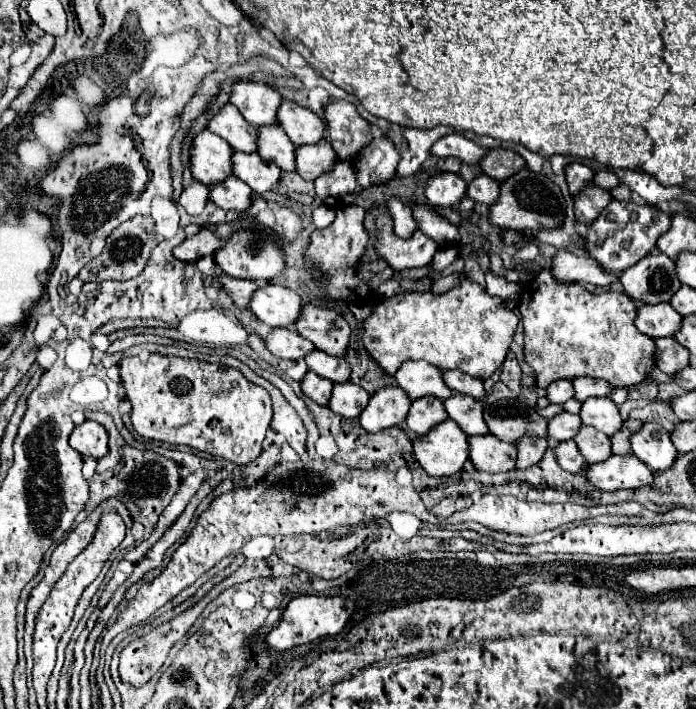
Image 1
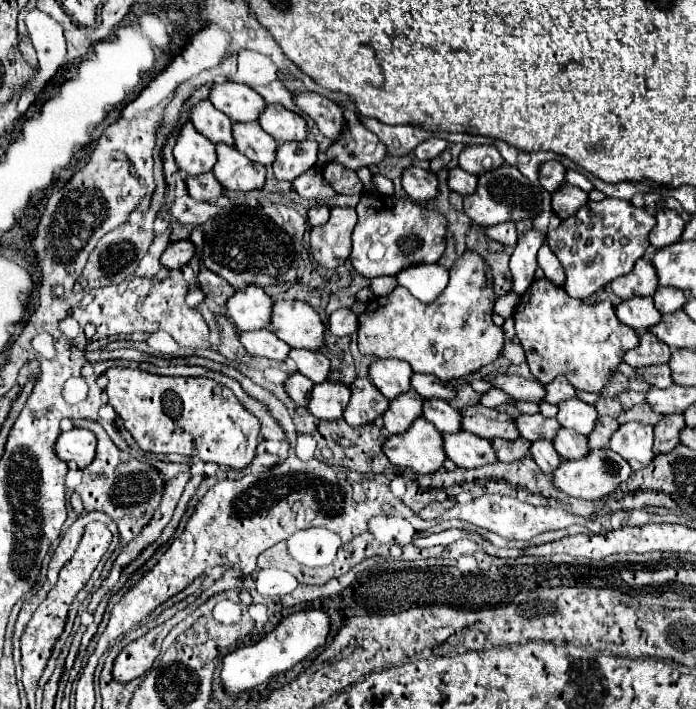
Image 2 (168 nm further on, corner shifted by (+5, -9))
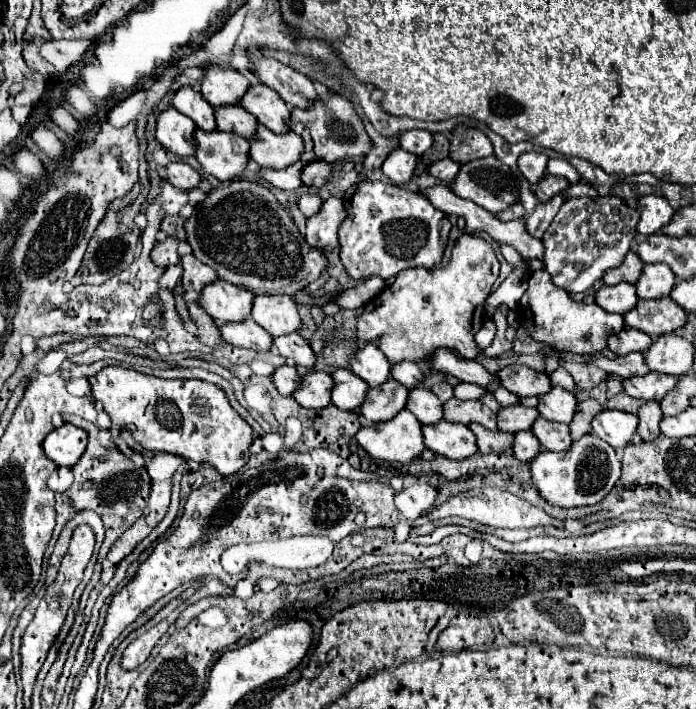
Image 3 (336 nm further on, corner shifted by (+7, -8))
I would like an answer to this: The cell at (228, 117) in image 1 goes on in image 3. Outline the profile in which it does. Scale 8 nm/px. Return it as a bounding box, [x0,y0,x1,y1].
[172,86,216,130]

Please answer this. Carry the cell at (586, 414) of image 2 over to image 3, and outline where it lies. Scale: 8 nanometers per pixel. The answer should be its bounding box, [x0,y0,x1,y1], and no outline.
[538,386,576,424]

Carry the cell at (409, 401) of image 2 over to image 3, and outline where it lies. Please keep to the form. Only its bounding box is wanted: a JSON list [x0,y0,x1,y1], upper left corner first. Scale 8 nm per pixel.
[360,382,408,424]

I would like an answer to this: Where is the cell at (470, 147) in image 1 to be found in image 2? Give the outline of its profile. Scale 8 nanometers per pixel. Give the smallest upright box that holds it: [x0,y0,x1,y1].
[412,137,448,159]

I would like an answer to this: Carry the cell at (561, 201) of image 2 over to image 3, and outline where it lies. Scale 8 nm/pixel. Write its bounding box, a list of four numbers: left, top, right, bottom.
[536,174,570,202]

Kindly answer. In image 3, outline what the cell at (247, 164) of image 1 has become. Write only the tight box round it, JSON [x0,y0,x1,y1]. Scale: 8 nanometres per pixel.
[194,130,250,182]

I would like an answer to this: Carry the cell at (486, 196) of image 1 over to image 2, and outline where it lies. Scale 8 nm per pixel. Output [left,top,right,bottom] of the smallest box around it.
[448,167,476,195]

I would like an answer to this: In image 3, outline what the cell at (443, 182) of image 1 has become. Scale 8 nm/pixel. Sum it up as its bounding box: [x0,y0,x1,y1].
[382,150,416,184]

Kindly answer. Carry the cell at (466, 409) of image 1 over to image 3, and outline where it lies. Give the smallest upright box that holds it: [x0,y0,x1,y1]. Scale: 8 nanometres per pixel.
[406,386,444,424]

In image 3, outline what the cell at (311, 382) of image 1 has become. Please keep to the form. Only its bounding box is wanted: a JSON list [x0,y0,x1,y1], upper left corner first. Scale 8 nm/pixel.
[274,366,300,396]

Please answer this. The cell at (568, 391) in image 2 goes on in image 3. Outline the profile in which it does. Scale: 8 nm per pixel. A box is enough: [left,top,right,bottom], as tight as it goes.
[498,364,552,396]

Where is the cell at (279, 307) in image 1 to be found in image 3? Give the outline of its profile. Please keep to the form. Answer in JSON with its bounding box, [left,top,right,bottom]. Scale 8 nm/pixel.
[200,280,252,324]

